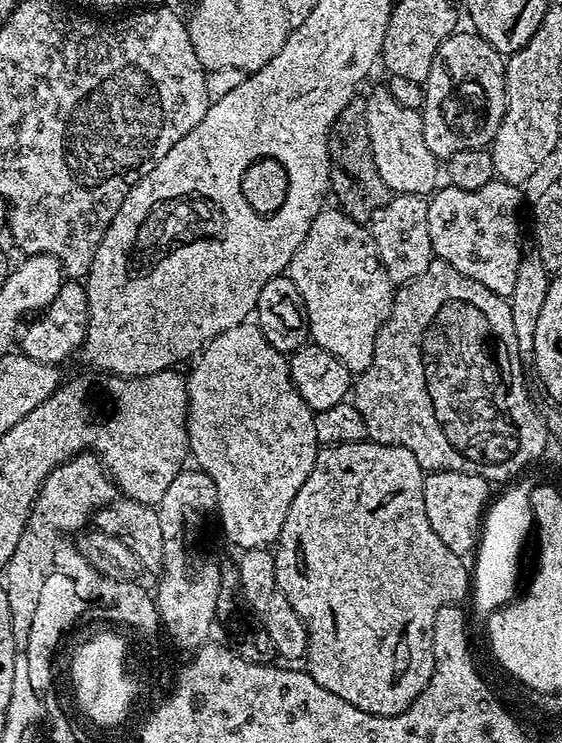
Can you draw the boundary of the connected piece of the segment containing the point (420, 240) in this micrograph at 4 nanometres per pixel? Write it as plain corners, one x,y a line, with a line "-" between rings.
396,194
388,204
378,210
370,222
370,231
382,266
393,285
403,286
417,280
432,265
434,253
428,225
428,200
418,196

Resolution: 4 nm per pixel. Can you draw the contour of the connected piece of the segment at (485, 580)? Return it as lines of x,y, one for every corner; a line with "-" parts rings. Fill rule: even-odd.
519,481
516,485
513,485
512,489
506,491
500,498
496,497
491,501
485,511
484,523
481,525
481,540
477,545
477,551
474,558
476,560
472,570
472,599
474,598
474,608
478,615
485,616
485,618
491,617
496,611
499,611
502,607
505,607
508,603
513,601
513,598
517,595
516,588
518,586
518,580
520,578
520,560
522,558
522,550
524,544
534,528
535,516
533,514
534,499
534,486
530,482

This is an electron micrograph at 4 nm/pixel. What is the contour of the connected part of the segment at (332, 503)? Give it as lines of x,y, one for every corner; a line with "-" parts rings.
349,442
335,446
324,446
317,451
316,464
308,481
298,490
294,502
290,506
290,514
284,523
284,529
275,549
276,558
276,587
286,598
290,598
290,606
298,610
298,618
308,631
308,655
306,657
306,671
314,678
318,685
330,690
331,694
338,694
363,712
371,716
401,716
408,711
416,699
428,688
432,681
432,673
436,670
436,619
443,608
456,606
460,599
470,592
470,568
466,566
465,557
454,554
438,534
434,534
434,526
430,526
430,518
426,516
426,498
424,497
425,471
420,467
418,458
410,454
410,450
399,448
396,444
382,444
379,442

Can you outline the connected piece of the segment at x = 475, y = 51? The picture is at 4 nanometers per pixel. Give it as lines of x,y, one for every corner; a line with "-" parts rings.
457,30
442,42
430,74
423,83
424,137
426,146
438,158
447,158
458,150
488,148
504,121
508,106
506,60
475,31

